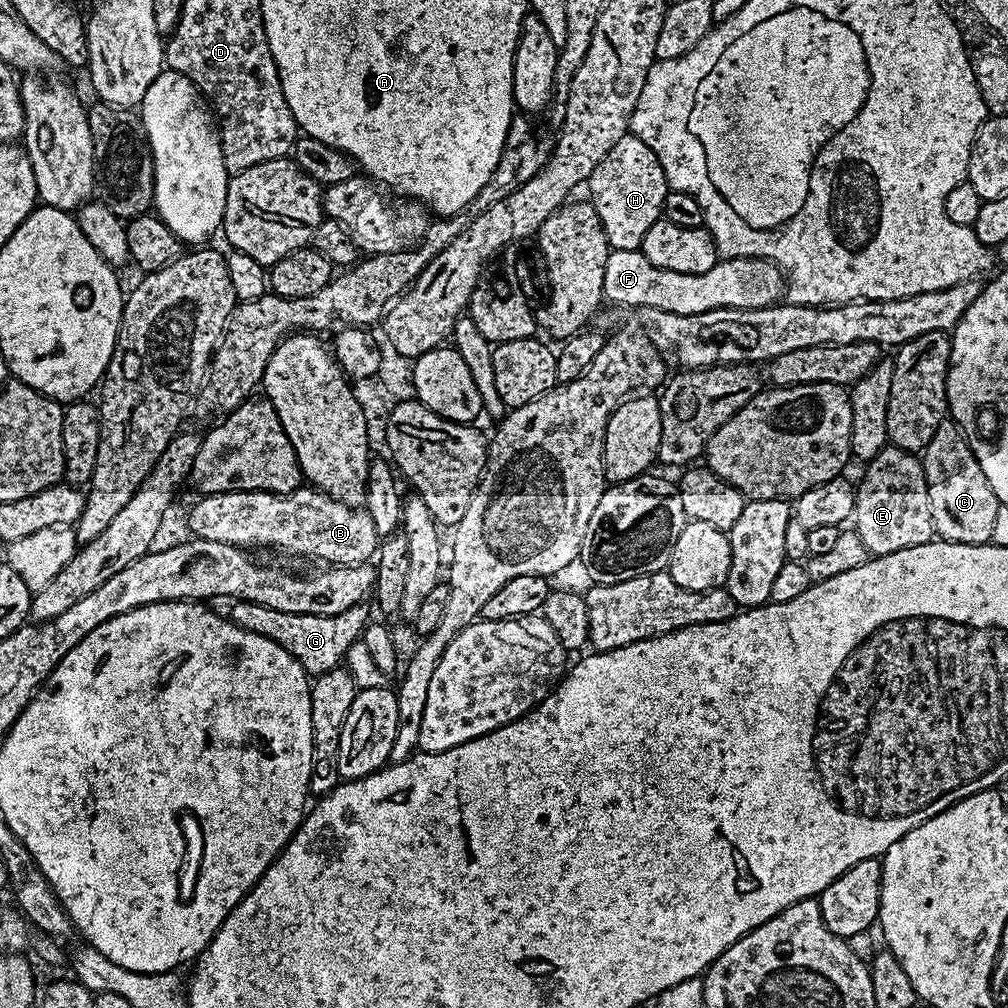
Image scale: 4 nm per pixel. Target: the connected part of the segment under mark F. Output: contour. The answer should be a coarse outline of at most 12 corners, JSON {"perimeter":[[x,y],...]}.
{"perimeter":[[609,251],[609,305],[689,316],[770,308],[785,273],[759,256],[706,274],[662,270]]}

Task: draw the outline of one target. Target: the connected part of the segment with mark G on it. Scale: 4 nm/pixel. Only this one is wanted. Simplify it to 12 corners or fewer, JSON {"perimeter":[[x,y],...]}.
{"perimeter":[[237,600],[233,624],[278,642],[313,677],[341,667],[366,624]]}

